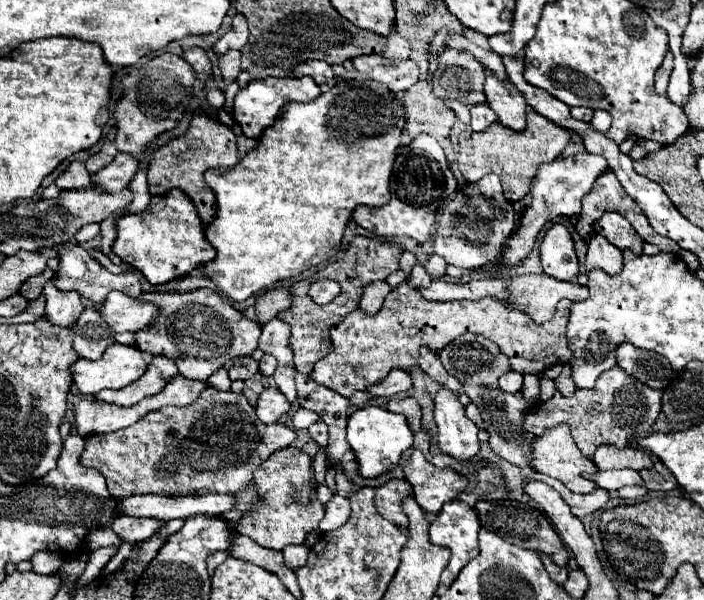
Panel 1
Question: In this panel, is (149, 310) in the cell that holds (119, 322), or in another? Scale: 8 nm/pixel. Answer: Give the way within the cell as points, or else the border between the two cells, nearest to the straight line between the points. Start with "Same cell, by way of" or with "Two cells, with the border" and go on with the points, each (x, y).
Same cell, by way of (135, 317)

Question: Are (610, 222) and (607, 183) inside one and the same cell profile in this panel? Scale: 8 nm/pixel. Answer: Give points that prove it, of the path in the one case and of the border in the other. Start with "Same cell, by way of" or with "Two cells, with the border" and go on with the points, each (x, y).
Two cells, with the border (593, 233), (593, 225), (606, 212), (619, 212), (631, 223), (633, 229), (644, 241)

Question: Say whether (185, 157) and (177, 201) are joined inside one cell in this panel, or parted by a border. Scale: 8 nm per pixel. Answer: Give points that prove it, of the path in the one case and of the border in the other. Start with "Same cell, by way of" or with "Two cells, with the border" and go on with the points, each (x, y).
Two cells, with the border (152, 196), (161, 196), (172, 192), (176, 188), (181, 189), (193, 202), (198, 211), (198, 216), (204, 224)

